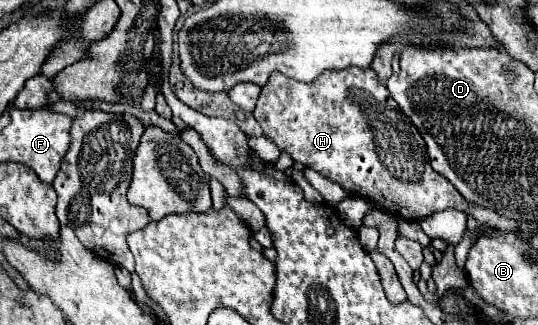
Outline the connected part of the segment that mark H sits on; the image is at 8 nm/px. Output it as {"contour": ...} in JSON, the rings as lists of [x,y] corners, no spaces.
{"contour":[[[335,70],[325,72],[321,78],[305,84],[293,78],[287,78],[281,72],[273,72],[269,82],[261,88],[257,108],[253,112],[255,120],[263,128],[263,136],[279,146],[279,150],[287,152],[293,162],[301,162],[307,168],[313,168],[321,176],[339,184],[349,196],[359,196],[369,200],[373,208],[383,212],[393,212],[397,206],[399,212],[407,212],[411,222],[419,222],[433,212],[455,208],[469,216],[471,206],[453,190],[453,184],[431,168],[427,146],[423,136],[417,132],[413,122],[401,112],[397,102],[391,98],[387,86],[377,78],[377,74],[369,70]]]}

